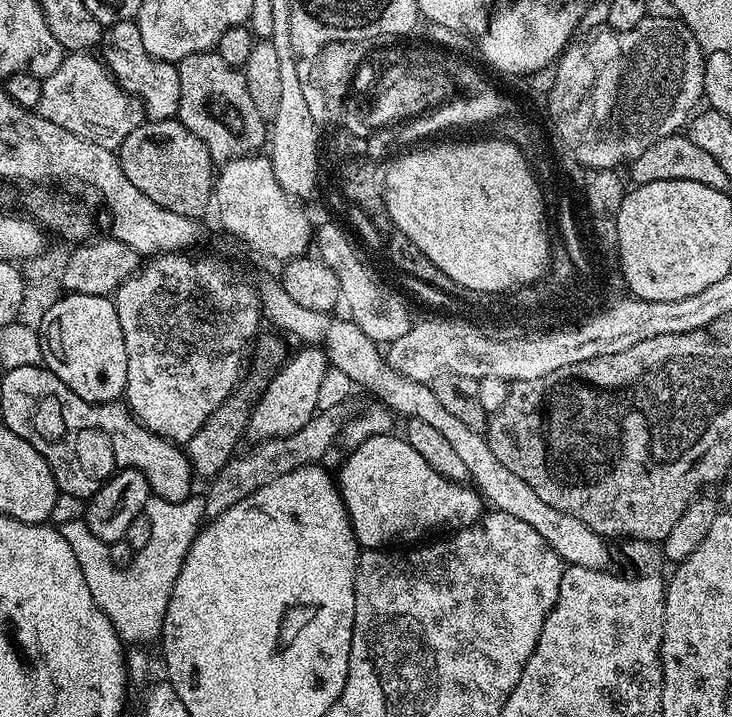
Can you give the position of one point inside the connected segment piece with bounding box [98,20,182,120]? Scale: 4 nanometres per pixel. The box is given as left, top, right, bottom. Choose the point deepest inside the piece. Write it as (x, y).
(154, 81)

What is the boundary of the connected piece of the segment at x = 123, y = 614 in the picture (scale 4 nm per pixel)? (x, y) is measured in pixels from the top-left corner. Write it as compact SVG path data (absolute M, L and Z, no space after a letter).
M198 494L189 496L181 503L149 497L147 506L144 507L144 515L150 521L149 541L131 557L130 568L124 570L115 568L113 557L102 550L104 543L90 533L83 519L59 525L60 533L69 543L70 550L74 550L74 558L78 558L78 566L82 566L82 578L86 578L90 594L94 594L94 602L102 610L102 614L110 618L111 624L125 643L152 642L161 637L165 610L172 596L174 582L181 572L193 538L203 527L207 517L205 502L205 497Z

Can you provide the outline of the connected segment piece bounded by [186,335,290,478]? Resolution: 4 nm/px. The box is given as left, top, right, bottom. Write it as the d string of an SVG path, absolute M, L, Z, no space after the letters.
M261 335L255 341L254 347L251 349L250 367L243 377L242 383L231 396L226 398L226 402L222 402L222 406L218 406L218 410L214 410L214 414L210 418L206 418L206 422L198 430L198 434L194 434L194 438L188 440L186 445L188 460L191 462L192 471L197 477L213 478L217 476L237 455L238 449L236 447L239 446L240 439L245 439L248 418L256 401L266 390L268 381L279 372L289 359L289 349L284 349L279 335L276 335L277 337L263 336Z

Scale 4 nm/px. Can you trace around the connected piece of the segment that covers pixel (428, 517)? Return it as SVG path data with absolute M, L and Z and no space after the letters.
M389 434L386 436L375 436L374 438L366 438L366 442L362 442L356 448L351 449L347 453L348 457L344 460L344 465L340 468L340 476L338 472L338 487L340 489L340 497L344 499L344 505L348 511L348 517L352 523L352 529L356 535L356 543L361 549L367 550L369 548L383 549L385 546L396 546L399 540L412 540L408 542L416 542L423 532L432 532L435 528L448 528L444 530L455 530L458 528L465 528L471 524L476 523L482 515L482 497L475 487L469 486L464 482L457 482L455 480L447 480L438 474L438 470L434 470L434 466L430 466L430 462L426 462L426 458L422 458L422 454L418 454L418 450L414 450L414 446L408 444L407 439L403 435Z

